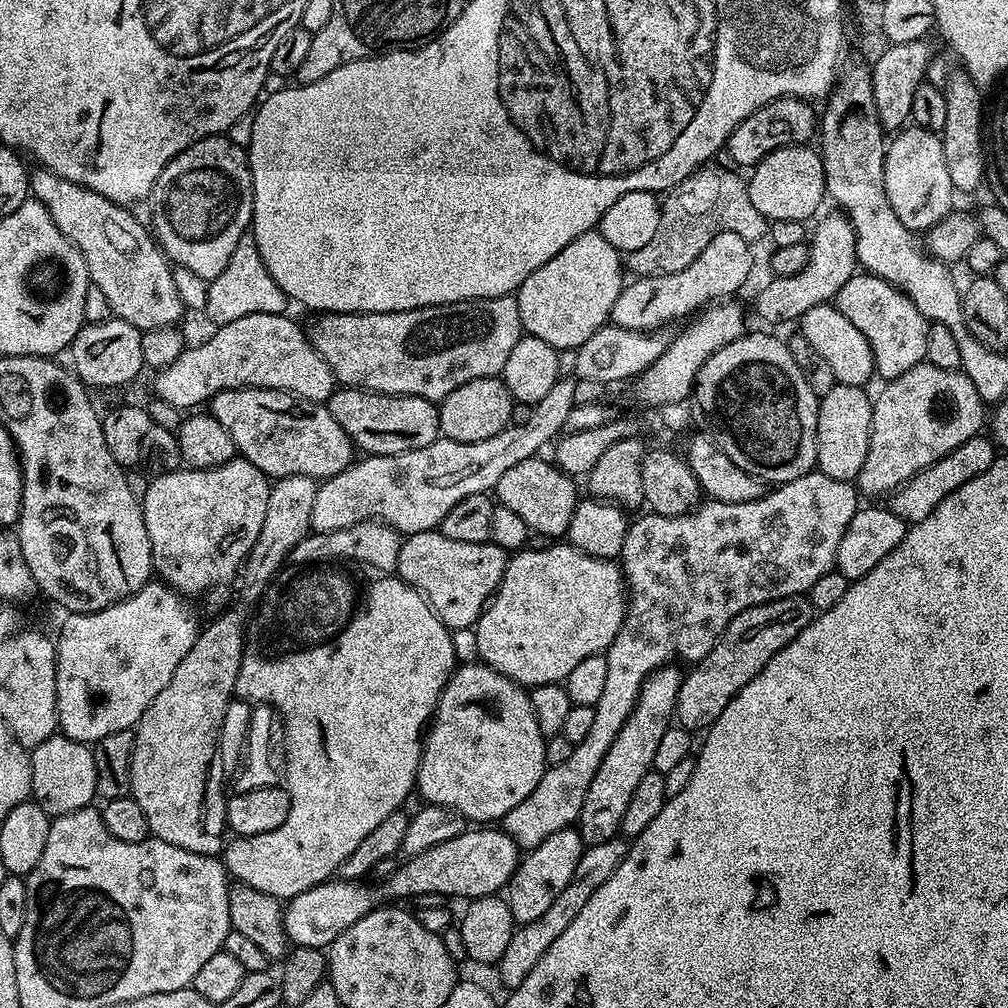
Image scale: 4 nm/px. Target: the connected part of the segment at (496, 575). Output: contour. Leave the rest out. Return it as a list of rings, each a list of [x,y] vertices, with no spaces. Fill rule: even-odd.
[[[438,530],[411,533],[401,543],[395,571],[416,588],[450,630],[471,629],[499,588],[510,556],[494,543],[454,542]]]

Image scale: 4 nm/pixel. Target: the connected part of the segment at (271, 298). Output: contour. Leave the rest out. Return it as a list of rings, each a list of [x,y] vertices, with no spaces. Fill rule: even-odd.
[[[251,234],[238,238],[238,246],[234,246],[234,254],[230,254],[230,262],[226,262],[222,274],[207,281],[208,293],[204,296],[204,312],[219,326],[237,321],[248,314],[278,315],[289,307],[290,301],[284,291],[274,282],[270,270],[266,270],[266,262],[262,262],[262,254],[258,254],[256,239]]]

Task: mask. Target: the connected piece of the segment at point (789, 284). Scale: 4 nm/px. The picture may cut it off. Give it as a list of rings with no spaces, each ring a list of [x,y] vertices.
[[[832,210],[829,216],[824,216],[813,227],[810,232],[810,243],[808,244],[808,261],[806,266],[798,274],[793,276],[778,276],[769,279],[769,284],[756,296],[756,316],[764,324],[788,324],[799,321],[806,310],[814,310],[814,306],[835,301],[838,290],[846,286],[846,282],[857,271],[858,261],[856,258],[856,239],[854,230],[850,226],[848,217],[839,210]]]

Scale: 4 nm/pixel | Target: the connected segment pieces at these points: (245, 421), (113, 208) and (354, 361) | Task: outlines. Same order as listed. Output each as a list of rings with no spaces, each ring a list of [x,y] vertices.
[[[238,388],[222,390],[210,401],[210,415],[218,422],[222,422],[222,427],[225,428],[226,434],[230,434],[230,438],[234,442],[237,453],[243,459],[249,460],[254,466],[258,466],[258,470],[262,470],[264,475],[269,478],[277,478],[290,475],[304,475],[313,478],[327,478],[338,474],[342,470],[346,470],[354,463],[354,445],[352,440],[346,434],[346,430],[342,430],[342,426],[338,426],[338,422],[334,418],[334,414],[330,414],[330,410],[323,403],[316,403],[310,400],[304,400],[300,396],[294,396],[291,392],[280,392],[278,389],[264,388]]]
[[[47,170],[33,171],[30,176],[30,192],[54,218],[54,226],[66,234],[68,241],[73,244],[86,258],[86,270],[91,284],[102,290],[103,296],[110,302],[113,317],[130,322],[130,326],[141,330],[150,328],[169,327],[184,312],[184,300],[180,297],[180,288],[172,277],[173,269],[157,241],[150,235],[149,229],[144,228],[135,220],[133,213],[126,208],[119,208],[110,198],[85,188],[83,184],[72,184],[58,174]]]
[[[515,295],[401,312],[322,312],[311,318],[312,325],[306,328],[307,339],[341,385],[387,396],[417,396],[433,402],[444,400],[450,390],[458,390],[458,386],[474,382],[474,378],[499,377],[506,358],[510,358],[510,350],[518,346],[522,335]]]

